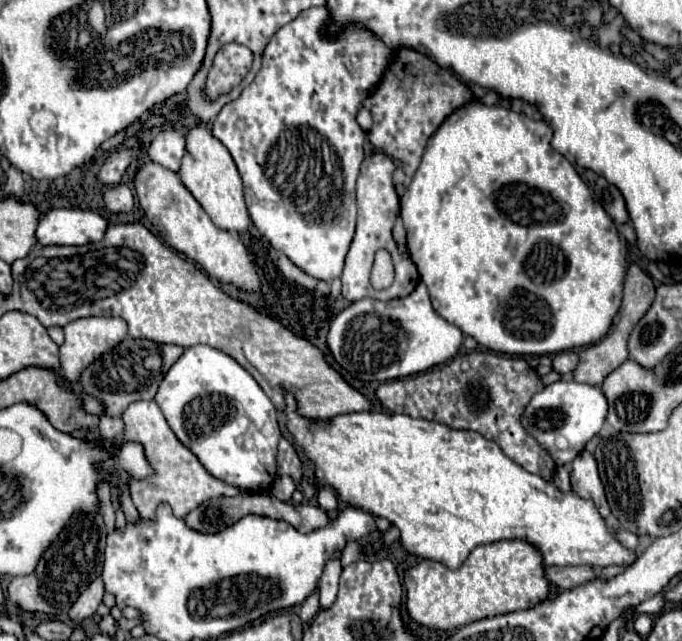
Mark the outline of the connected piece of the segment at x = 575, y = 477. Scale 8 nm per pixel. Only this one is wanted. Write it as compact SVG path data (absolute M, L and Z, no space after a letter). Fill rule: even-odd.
M582 451L574 461L572 461L572 473L570 473L570 483L572 483L572 491L578 493L582 499L590 499L594 501L598 513L602 517L610 515L608 503L606 503L606 495L604 495L604 487L600 483L598 477L598 469L596 469L596 461L588 451Z

